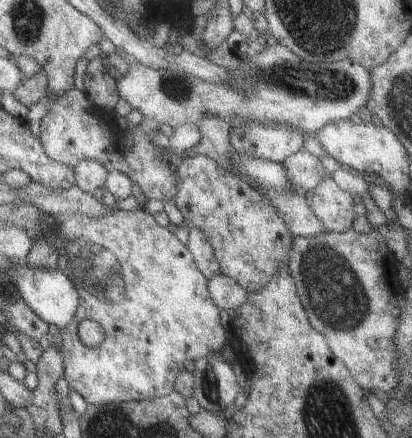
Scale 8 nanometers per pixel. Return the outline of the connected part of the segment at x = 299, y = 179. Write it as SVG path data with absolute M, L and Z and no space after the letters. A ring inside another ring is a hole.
M304 148L284 159L281 165L283 165L285 175L289 177L291 185L300 194L305 194L306 191L319 185L325 175L329 174L320 159Z

